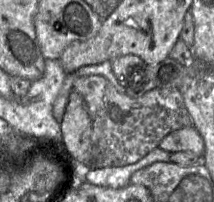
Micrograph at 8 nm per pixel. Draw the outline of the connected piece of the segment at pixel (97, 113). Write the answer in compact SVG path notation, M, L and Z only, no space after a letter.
M90 75L77 78L73 90L82 96L91 119L88 163L83 163L89 169L134 164L171 132L193 125L178 89L156 88L140 97L130 97L118 93L105 77Z

